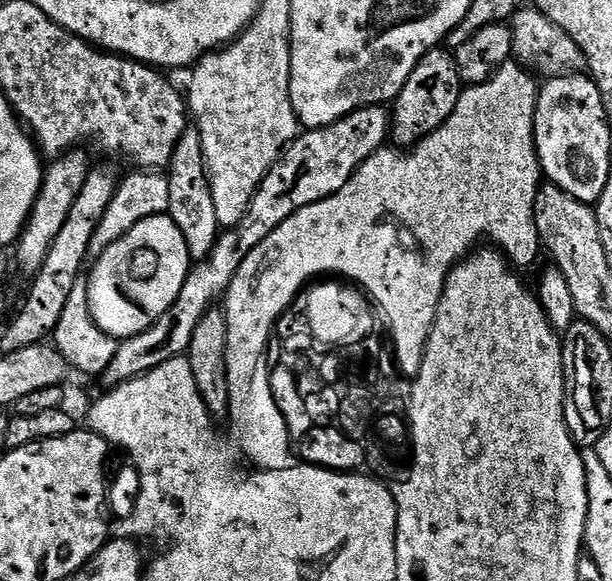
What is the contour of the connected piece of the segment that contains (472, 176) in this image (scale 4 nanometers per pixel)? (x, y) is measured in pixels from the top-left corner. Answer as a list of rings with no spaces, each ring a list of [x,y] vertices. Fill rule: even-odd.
[[[511,60],[484,84],[463,89],[458,96],[458,103],[452,112],[452,116],[448,116],[448,120],[439,130],[432,132],[427,138],[423,138],[409,152],[403,152],[398,148],[378,150],[353,174],[348,180],[348,184],[344,184],[344,188],[340,188],[340,192],[336,192],[316,204],[308,204],[308,208],[300,208],[300,212],[288,216],[288,220],[284,220],[284,224],[280,224],[271,232],[268,240],[261,242],[244,259],[236,272],[236,276],[230,282],[222,302],[222,310],[226,316],[226,327],[228,328],[226,366],[230,376],[236,378],[236,381],[230,387],[230,400],[252,400],[252,388],[254,388],[254,378],[256,378],[256,372],[258,372],[258,360],[265,357],[269,344],[282,344],[282,340],[284,340],[284,320],[272,320],[272,318],[278,314],[282,306],[290,306],[290,304],[296,302],[298,284],[308,274],[314,274],[314,272],[318,274],[320,270],[326,270],[328,274],[334,274],[338,270],[344,280],[356,280],[360,286],[368,286],[370,292],[372,292],[370,298],[376,300],[386,310],[388,318],[392,318],[392,322],[388,322],[388,326],[396,328],[400,350],[411,359],[418,360],[421,359],[426,340],[430,336],[430,329],[434,326],[438,302],[442,299],[443,288],[446,287],[446,277],[459,260],[465,259],[479,245],[477,242],[481,238],[491,238],[492,241],[499,242],[499,244],[494,244],[501,247],[505,257],[515,267],[530,266],[537,260],[538,250],[540,251],[540,239],[538,229],[534,223],[534,201],[538,195],[540,185],[540,167],[538,153],[534,151],[534,113],[536,112],[540,86],[537,81],[535,83],[534,81],[536,81],[535,75],[529,69],[523,68],[517,61]]]

